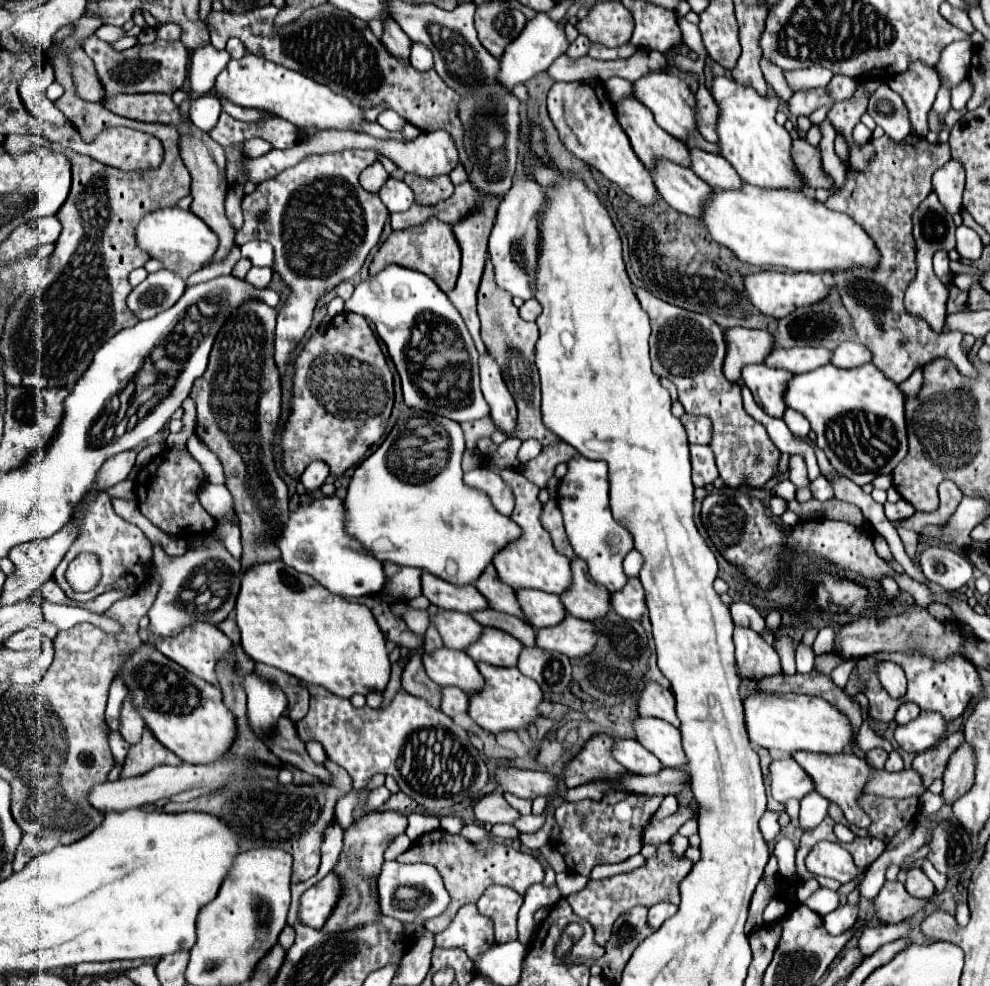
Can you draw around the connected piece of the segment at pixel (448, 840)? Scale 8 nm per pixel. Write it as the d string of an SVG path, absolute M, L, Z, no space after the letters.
M433 830L433 832L427 832L423 834L417 842L413 842L413 846L403 852L399 858L399 862L425 862L425 864L431 864L439 870L439 874L443 876L443 882L451 894L451 902L447 906L447 910L437 916L437 918L431 918L425 922L425 928L433 934L437 932L443 932L455 912L467 904L467 902L477 902L479 898L485 892L487 886L491 884L501 884L501 886L509 886L513 888L515 892L519 894L525 894L527 888L531 884L537 884L537 882L543 882L545 878L545 872L543 872L543 866L541 862L533 856L533 854L525 854L525 852L519 852L519 850L513 850L511 846L505 846L505 844L495 844L493 850L489 852L479 852L475 848L475 844L471 844L469 840L465 840L463 836L459 834L449 834L449 832L443 832L443 830Z

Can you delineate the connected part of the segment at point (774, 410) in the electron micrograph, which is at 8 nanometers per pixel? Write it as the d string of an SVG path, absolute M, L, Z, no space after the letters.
M749 364L743 368L741 378L745 386L751 390L755 402L769 414L769 416L783 416L785 404L783 404L783 388L787 386L787 380L793 374L767 368L765 364Z

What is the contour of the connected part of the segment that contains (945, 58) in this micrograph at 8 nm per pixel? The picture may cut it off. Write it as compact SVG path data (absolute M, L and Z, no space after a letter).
M969 38L951 42L949 46L943 48L935 70L939 78L945 80L947 90L953 90L965 80L969 64L971 64L971 56L973 56L973 42Z

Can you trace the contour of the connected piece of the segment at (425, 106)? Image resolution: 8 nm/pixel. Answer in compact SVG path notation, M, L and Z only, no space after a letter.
M321 4L315 8L309 8L307 12L303 12L297 20L285 24L285 26L275 26L277 16L277 8L275 6L267 6L255 12L245 12L245 14L231 14L231 12L211 12L209 16L209 34L211 34L211 44L219 50L225 48L227 40L237 36L245 48L255 54L255 56L263 56L279 66L291 68L295 72L301 72L305 76L309 76L311 80L329 86L333 92L347 96L355 106L359 108L373 108L373 106L385 106L387 110L395 110L401 118L405 118L409 124L417 126L423 132L433 132L433 130L445 130L451 134L457 150L459 150L459 160L463 166L469 164L467 152L465 152L465 144L463 144L463 124L459 120L459 94L455 90L451 90L435 72L435 68L427 70L427 72L419 72L417 68L411 66L411 62L399 60L395 58L381 42L379 38L375 38L375 34L371 32L371 28L367 26L367 22L351 16L349 12L343 12L339 8L335 8L333 4Z

